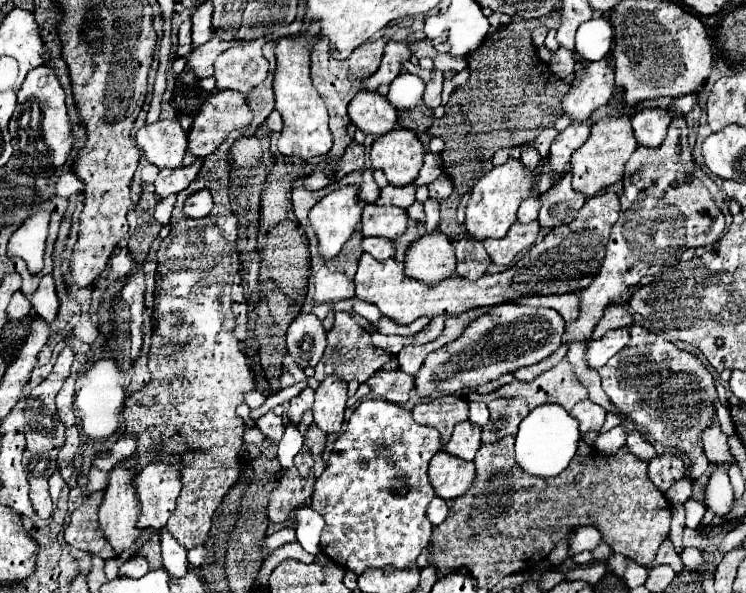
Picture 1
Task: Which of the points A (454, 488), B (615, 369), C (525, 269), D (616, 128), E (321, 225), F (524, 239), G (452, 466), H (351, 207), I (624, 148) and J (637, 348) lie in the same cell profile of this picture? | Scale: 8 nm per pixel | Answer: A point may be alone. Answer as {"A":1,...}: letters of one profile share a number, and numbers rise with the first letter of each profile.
{"A":1,"B":2,"C":3,"D":4,"E":5,"F":6,"G":1,"H":5,"I":4,"J":2}

